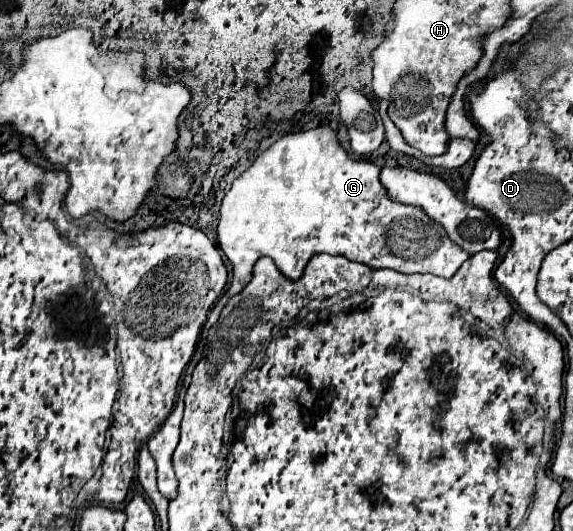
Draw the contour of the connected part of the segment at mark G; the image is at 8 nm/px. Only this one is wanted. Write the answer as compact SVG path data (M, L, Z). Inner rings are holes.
M317 127L317 129L309 129L309 131L283 135L267 151L263 151L243 175L239 175L233 181L231 189L223 197L221 219L219 219L219 227L217 227L217 241L219 241L221 249L225 251L225 255L229 257L229 261L233 263L233 283L231 283L229 291L213 305L207 321L203 325L199 344L184 373L182 384L184 392L179 392L171 415L161 425L161 429L147 441L149 453L153 455L153 459L157 463L159 491L167 499L173 499L177 493L177 479L175 479L175 473L171 467L171 455L179 443L185 391L191 383L191 376L197 363L203 358L208 331L218 321L229 297L241 293L243 287L251 281L251 269L259 257L263 257L263 255L271 257L278 265L279 271L283 275L287 275L289 279L297 279L303 273L303 269L299 269L299 267L305 267L313 253L345 255L347 259L365 263L373 269L387 267L387 269L395 269L401 273L433 273L439 277L451 277L463 265L463 261L469 257L469 253L465 253L455 243L451 243L451 239L439 239L439 247L435 247L435 251L431 251L431 255L427 255L427 259L403 259L403 231L407 231L407 223L427 223L427 227L431 227L431 219L417 207L401 205L401 203L389 199L383 185L379 183L379 171L381 169L377 165L351 159L347 155L347 151L339 145L337 135L331 127Z

